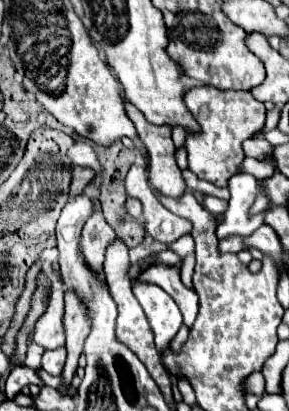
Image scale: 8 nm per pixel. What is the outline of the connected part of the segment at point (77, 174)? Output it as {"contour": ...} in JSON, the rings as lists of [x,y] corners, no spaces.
{"contour":[[[73,167],[73,183],[71,183],[71,195],[77,197],[85,191],[85,187],[95,179],[95,169],[87,169],[87,167]]]}

